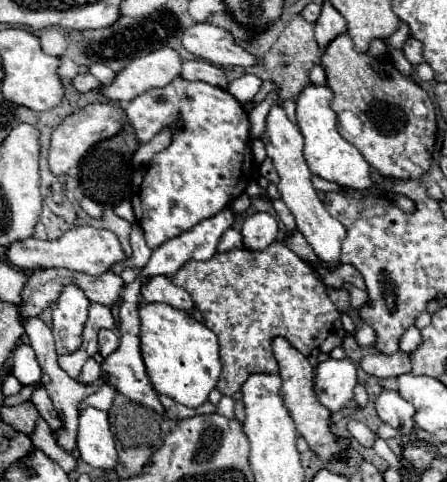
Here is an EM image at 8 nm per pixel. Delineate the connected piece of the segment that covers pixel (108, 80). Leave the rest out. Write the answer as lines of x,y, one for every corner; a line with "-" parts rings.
95,63
95,65
91,65
89,67
89,71
103,83
103,85
111,85
113,81
115,81
115,73
109,69
109,67
105,67
105,65
101,65
101,63

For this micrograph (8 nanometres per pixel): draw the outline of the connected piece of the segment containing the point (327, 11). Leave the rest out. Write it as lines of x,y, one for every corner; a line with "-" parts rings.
323,3
321,7
321,15
315,23
315,41
321,49
327,49
329,43
347,33
347,25
345,25
345,19
339,15
339,11
333,9
331,3

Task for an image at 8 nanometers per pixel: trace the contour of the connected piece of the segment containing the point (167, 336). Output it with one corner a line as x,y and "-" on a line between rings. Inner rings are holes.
145,303
139,309
141,315
141,353
147,365
147,375
155,389
161,395
175,399
177,403
197,409
207,401
211,389
215,389
221,359
219,359
219,343
211,329
203,323
195,321
193,315
183,313
171,305
163,303

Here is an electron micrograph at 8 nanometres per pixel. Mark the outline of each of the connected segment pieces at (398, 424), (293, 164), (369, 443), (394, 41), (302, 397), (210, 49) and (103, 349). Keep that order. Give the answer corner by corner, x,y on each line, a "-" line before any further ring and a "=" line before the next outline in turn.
383,391
375,401
377,413
381,421
389,423
393,429
397,429
401,435
411,435
415,429
415,407
405,401
397,391
=
273,107
267,115
267,129
265,133
261,135
261,139
265,141
265,147
267,147
267,157
273,159
273,165
275,165
275,171
279,175
279,183
277,183
277,189
279,189
279,195
283,199
283,203
289,207
289,211
293,213
295,221
297,221
297,229
299,233
305,237
305,241
313,247
315,255
329,265
331,271
335,271
341,261
339,261
339,255
341,255
341,243
345,239
345,229
343,225
333,219
325,205
321,203
313,183
311,183
311,171
307,167
307,161
303,157
303,135
299,131
297,125
293,125
283,107
=
351,419
347,427
349,427
351,437
353,437
353,439
357,439
363,447
373,447
373,443
375,443
375,433
373,433
367,425
363,425
361,421
=
401,21
401,23
399,23
399,29
387,39
387,43
389,43
391,47
395,47
395,49
401,49
403,43
407,41
407,37
409,37
409,25
=
275,337
273,341
273,355
279,363
279,375
283,379
283,387
281,387
281,399
285,401
289,415
293,417
297,431
301,433
301,437
309,443
309,447
317,453
317,457
321,461
333,461
339,459
339,455
349,447
349,439
345,437
337,437
331,431
331,411
321,405
317,401
315,395
315,387
313,387
313,379
315,379
315,369
311,367
311,363
307,361
305,355
301,355
295,347
287,345
287,341
283,341
283,337
=
197,23
183,33
183,47
193,55
215,65
257,65
259,59
247,49
239,47
233,35
211,23
=
99,329
99,353
103,359
107,359
117,347
119,347
119,333
113,329

